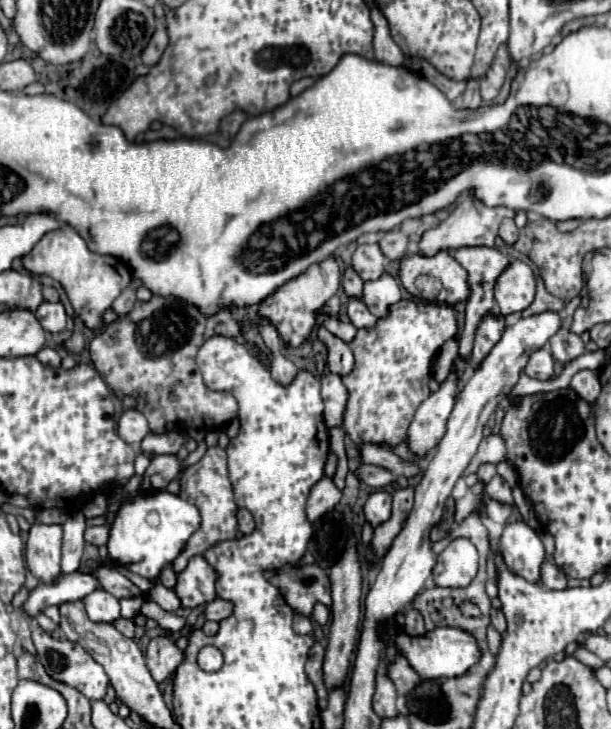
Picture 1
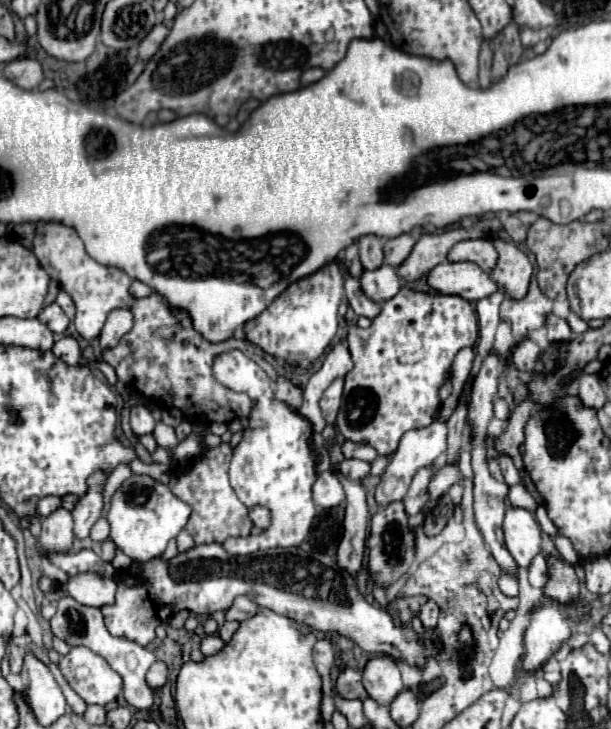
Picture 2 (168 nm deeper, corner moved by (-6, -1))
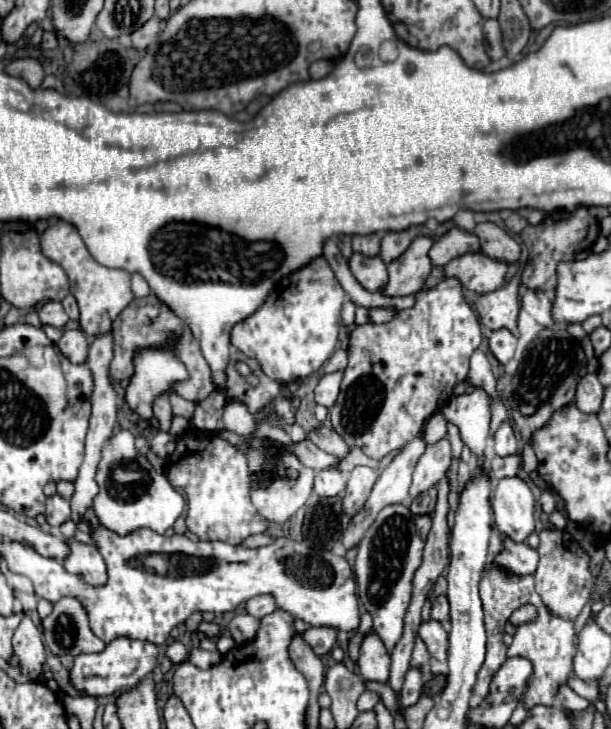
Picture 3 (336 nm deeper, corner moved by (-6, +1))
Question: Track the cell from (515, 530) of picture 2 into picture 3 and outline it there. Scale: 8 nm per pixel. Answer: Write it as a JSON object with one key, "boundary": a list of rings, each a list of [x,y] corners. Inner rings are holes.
{"boundary":[[[520,476],[498,480],[492,496],[496,526],[516,542],[524,542],[534,532],[536,500],[530,486]]]}

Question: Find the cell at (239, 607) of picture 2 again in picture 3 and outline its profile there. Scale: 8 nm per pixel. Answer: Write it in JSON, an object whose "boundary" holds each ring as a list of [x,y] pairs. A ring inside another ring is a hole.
{"boundary":[[[262,594],[262,596],[250,598],[246,602],[246,612],[252,614],[254,618],[264,618],[264,616],[272,614],[274,610],[278,610],[278,606],[276,606],[276,600],[270,594]]]}

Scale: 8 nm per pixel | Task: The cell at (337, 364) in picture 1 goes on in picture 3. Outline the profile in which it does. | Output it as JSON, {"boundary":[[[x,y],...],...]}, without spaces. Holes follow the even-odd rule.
{"boundary":[[[336,350],[332,354],[332,358],[324,364],[324,372],[338,372],[338,370],[344,370],[348,364],[346,360],[346,352],[344,350]]]}

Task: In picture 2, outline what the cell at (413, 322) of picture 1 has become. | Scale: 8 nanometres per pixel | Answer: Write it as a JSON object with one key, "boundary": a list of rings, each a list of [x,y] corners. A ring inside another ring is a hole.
{"boundary":[[[402,288],[392,300],[386,300],[382,304],[382,312],[372,320],[370,328],[358,328],[358,326],[352,326],[348,330],[348,348],[350,348],[350,354],[352,354],[352,360],[354,360],[354,368],[352,372],[346,374],[346,384],[344,384],[344,400],[342,400],[342,408],[338,412],[338,420],[336,420],[336,428],[342,432],[342,436],[346,440],[352,440],[352,442],[364,442],[364,444],[370,444],[378,450],[378,454],[392,454],[396,448],[398,448],[398,442],[402,438],[404,432],[408,430],[414,430],[414,428],[424,428],[428,426],[434,418],[436,418],[436,412],[440,408],[440,398],[438,398],[438,390],[440,386],[444,384],[444,380],[448,378],[448,372],[450,372],[450,364],[456,356],[456,352],[464,346],[474,346],[478,340],[478,320],[476,320],[476,312],[472,308],[472,304],[460,296],[444,296],[444,294],[424,294],[424,292],[414,292],[414,290],[408,290],[408,288]]]}

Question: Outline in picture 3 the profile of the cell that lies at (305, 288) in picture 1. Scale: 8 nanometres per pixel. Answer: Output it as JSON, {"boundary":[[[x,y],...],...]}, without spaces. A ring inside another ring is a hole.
{"boundary":[[[318,256],[312,262],[308,262],[308,266],[302,266],[300,270],[282,278],[258,310],[232,328],[230,344],[242,350],[248,358],[258,360],[260,368],[264,370],[264,374],[268,374],[268,378],[276,378],[276,382],[280,384],[296,382],[316,372],[332,356],[338,342],[342,302],[344,302],[342,286],[336,282],[336,276],[328,262],[322,256]]]}

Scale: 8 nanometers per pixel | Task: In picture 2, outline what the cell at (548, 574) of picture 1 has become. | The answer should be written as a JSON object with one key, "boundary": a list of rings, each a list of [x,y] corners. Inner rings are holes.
{"boundary":[[[538,554],[532,560],[532,564],[528,568],[528,578],[530,578],[530,584],[534,588],[544,588],[544,584],[548,582],[548,562],[542,554]]]}

